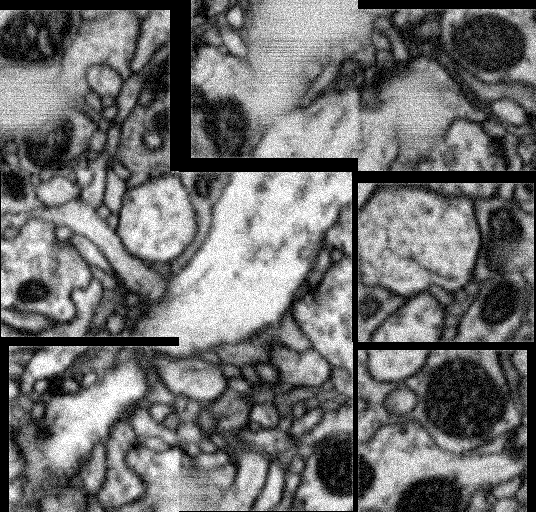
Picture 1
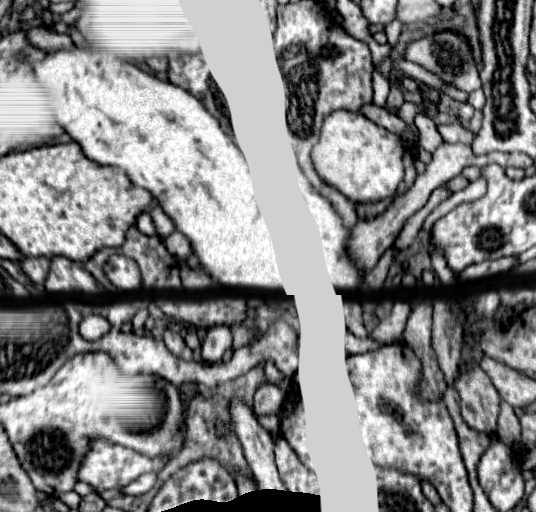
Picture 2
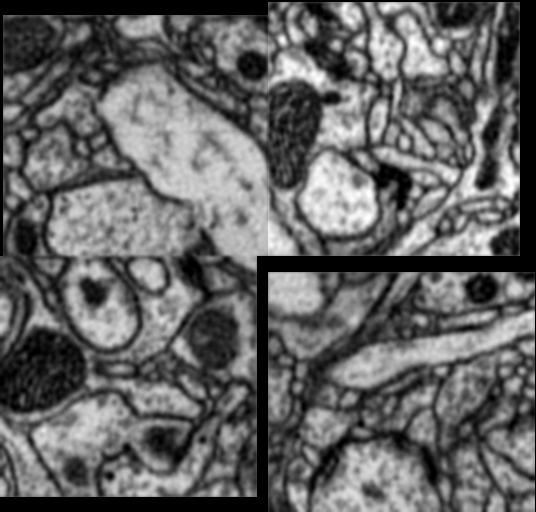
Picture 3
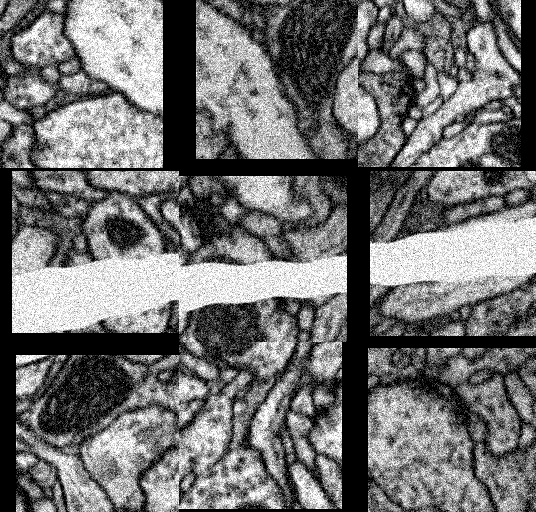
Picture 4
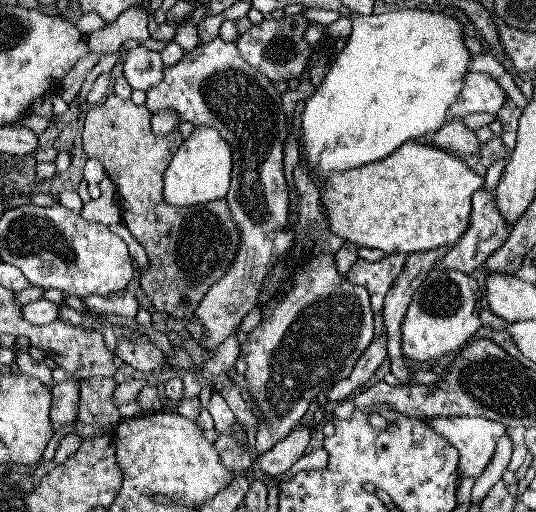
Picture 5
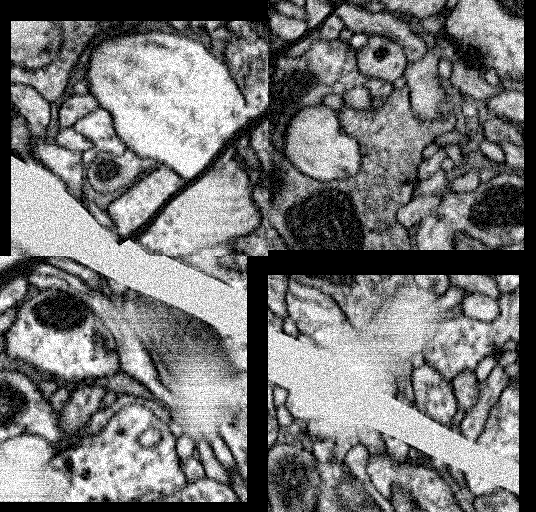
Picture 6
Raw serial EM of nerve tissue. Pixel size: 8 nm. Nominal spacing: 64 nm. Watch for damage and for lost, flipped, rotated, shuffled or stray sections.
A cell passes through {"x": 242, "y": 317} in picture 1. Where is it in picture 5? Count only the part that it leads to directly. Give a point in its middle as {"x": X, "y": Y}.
{"x": 402, "y": 70}

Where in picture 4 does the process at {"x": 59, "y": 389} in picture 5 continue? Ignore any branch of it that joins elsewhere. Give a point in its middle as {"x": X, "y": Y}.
{"x": 522, "y": 400}

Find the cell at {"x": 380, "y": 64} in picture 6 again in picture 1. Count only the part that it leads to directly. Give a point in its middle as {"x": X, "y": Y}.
{"x": 106, "y": 83}

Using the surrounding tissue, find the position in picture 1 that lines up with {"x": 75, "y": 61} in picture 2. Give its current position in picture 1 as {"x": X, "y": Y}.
{"x": 373, "y": 104}

